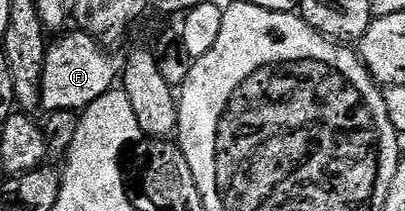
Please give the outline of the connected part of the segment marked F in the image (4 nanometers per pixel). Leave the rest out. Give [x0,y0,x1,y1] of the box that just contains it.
[37,29,121,112]

